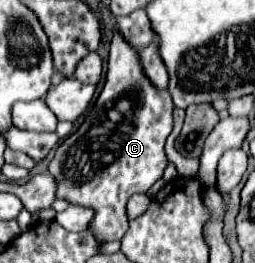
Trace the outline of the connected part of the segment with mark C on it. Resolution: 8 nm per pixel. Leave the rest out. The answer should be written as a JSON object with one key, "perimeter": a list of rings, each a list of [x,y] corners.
{"perimeter":[[[114,33],[102,93],[98,95],[94,107],[88,111],[84,123],[74,133],[70,133],[60,143],[60,147],[56,147],[54,157],[48,163],[48,171],[56,179],[56,199],[64,199],[70,205],[94,209],[94,219],[88,225],[88,229],[96,235],[96,239],[100,239],[100,243],[120,241],[124,237],[128,229],[128,199],[134,193],[146,193],[162,177],[168,165],[164,143],[172,131],[172,109],[174,105],[168,91],[152,87],[148,77],[142,73],[138,53],[118,33]]]}

